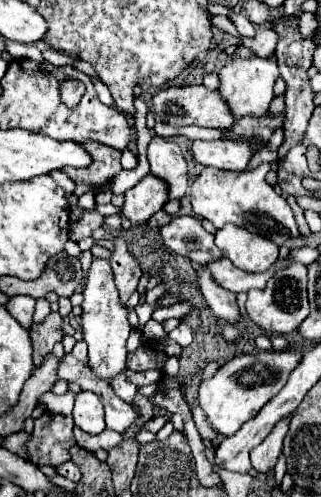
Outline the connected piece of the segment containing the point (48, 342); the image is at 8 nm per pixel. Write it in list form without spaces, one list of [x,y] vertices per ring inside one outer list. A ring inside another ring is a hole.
[[[50,312],[42,324],[38,324],[30,330],[30,338],[32,338],[32,346],[34,346],[34,366],[42,362],[42,356],[52,352],[54,344],[58,340],[62,340],[62,336],[64,336],[62,316],[58,312]]]

